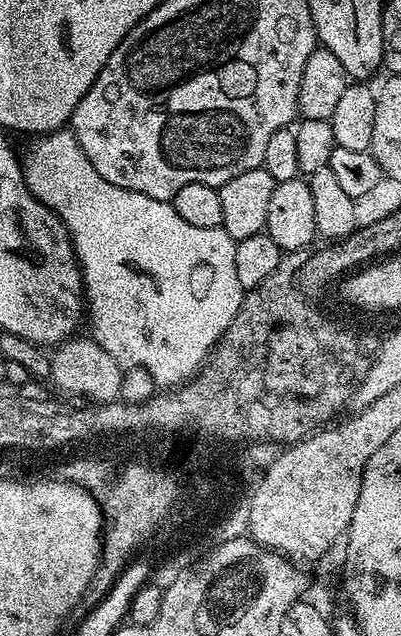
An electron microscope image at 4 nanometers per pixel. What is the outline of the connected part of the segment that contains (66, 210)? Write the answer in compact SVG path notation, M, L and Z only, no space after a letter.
M71 130L49 131L47 135L33 138L31 142L28 152L22 155L24 180L30 193L34 193L34 197L38 197L38 201L42 201L49 209L56 212L59 219L66 225L68 236L72 239L72 247L76 251L76 261L80 265L80 272L84 278L86 323L92 326L91 339L98 345L102 345L102 349L106 349L106 353L110 353L110 357L114 357L114 361L118 361L121 368L145 367L157 388L172 389L191 379L200 370L201 365L212 352L212 348L216 346L221 335L224 335L232 323L246 294L245 287L238 285L238 272L234 270L234 249L237 240L232 239L230 233L226 233L223 227L198 229L198 225L190 225L187 221L182 221L182 217L178 217L171 202L163 203L154 197L146 197L146 193L134 193L130 189L110 185L110 181L106 181L106 177L102 177L98 173L98 169L94 169L94 165L90 165L90 157L86 157L86 153L82 153L82 145L78 145Z

